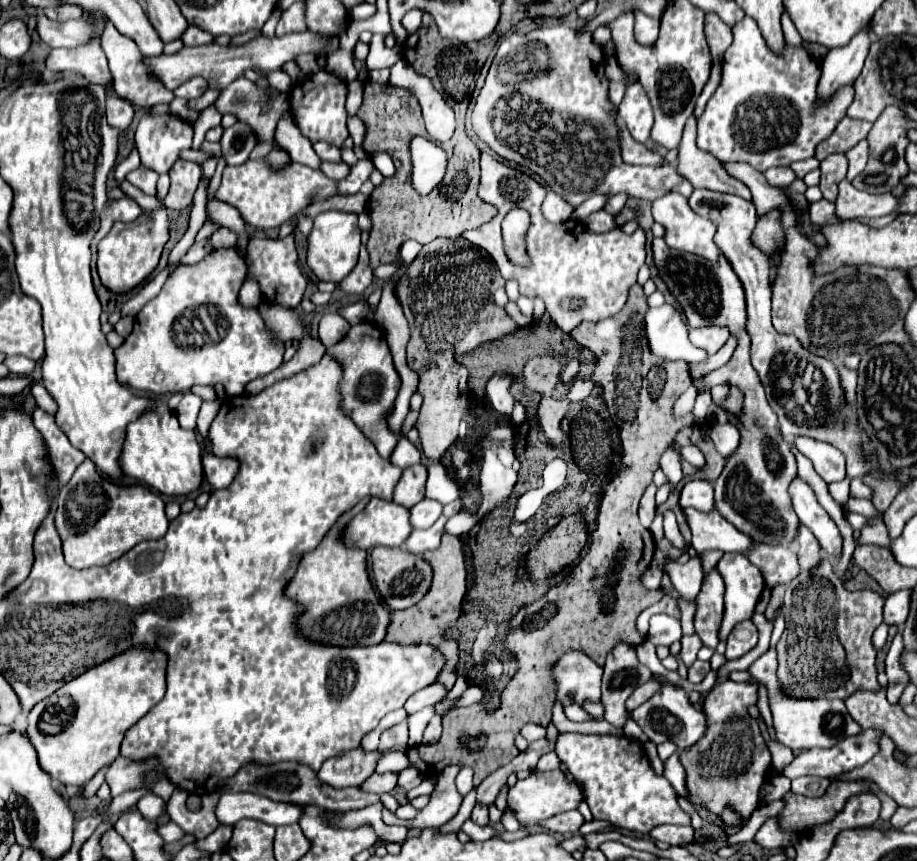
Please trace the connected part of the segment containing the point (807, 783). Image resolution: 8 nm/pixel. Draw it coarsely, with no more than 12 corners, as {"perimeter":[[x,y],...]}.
{"perimeter":[[801,776],[791,782],[791,790],[819,798],[831,784],[829,778]]}

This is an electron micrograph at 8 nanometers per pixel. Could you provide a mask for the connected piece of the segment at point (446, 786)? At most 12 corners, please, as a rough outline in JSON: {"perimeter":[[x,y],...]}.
{"perimeter":[[457,765],[437,777],[431,802],[413,820],[399,820],[387,808],[385,824],[423,830],[449,822],[463,802],[455,788]]}

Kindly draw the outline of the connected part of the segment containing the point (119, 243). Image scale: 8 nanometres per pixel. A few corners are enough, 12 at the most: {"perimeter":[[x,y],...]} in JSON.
{"perimeter":[[161,174],[157,212],[115,224],[97,246],[97,272],[129,292],[157,268],[169,240]]}

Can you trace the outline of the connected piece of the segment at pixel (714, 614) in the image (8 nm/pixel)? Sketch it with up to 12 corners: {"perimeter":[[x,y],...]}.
{"perimeter":[[717,570],[697,596],[695,630],[717,648],[725,586]]}

